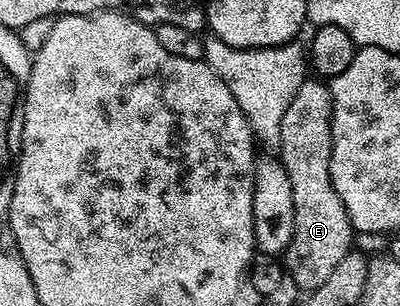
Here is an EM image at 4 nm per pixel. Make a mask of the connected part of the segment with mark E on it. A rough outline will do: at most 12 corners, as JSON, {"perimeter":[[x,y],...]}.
{"perimeter":[[301,84],[276,150],[292,182],[284,267],[324,286],[356,239],[330,177],[331,94]]}

